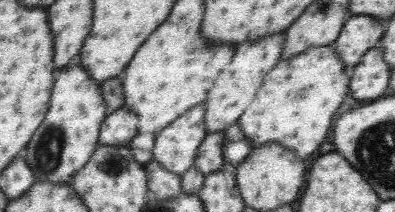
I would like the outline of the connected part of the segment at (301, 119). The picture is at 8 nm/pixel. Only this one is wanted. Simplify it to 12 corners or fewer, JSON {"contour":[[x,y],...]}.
{"contour":[[333,46],[279,60],[239,123],[305,160],[348,99]]}

